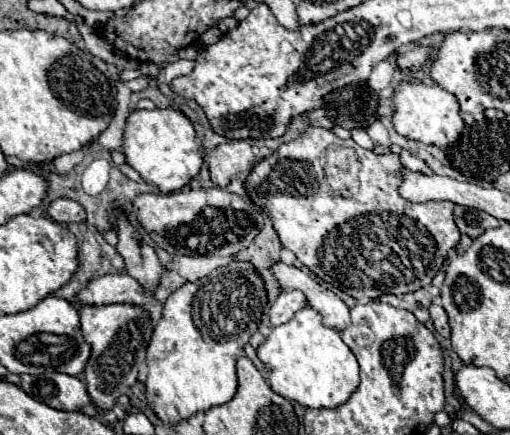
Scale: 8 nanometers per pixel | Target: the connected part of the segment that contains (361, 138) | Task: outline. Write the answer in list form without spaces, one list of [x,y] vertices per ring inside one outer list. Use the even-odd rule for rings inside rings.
[[[352,129],[350,130],[350,132],[351,132],[352,139],[355,140],[359,146],[370,150],[374,148],[373,141],[363,130]]]

